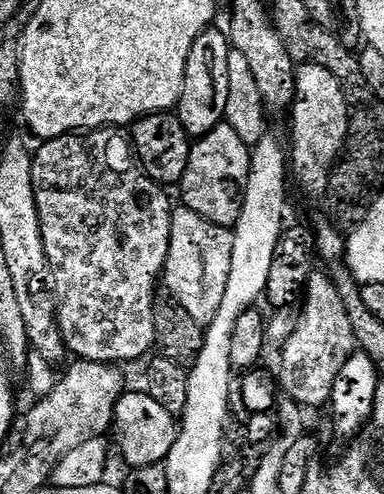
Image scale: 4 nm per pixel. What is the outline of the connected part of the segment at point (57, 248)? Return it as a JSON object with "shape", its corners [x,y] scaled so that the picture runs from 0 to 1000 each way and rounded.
{"shape":[[[237,261],[221,269],[195,269],[188,273],[161,273],[154,281],[122,281],[107,291],[109,300],[102,306],[86,308],[83,320],[89,326],[89,389],[94,391],[94,423],[104,431],[104,472],[109,474],[109,486],[115,488],[115,512],[120,514],[120,526],[130,538],[130,563],[135,567],[135,587],[141,591],[141,607],[151,613],[151,656],[156,658],[156,674],[167,682],[167,698],[174,713],[185,721],[203,727],[227,727],[242,735],[284,735],[289,739],[320,739],[318,735],[349,735],[357,727],[378,729],[383,721],[393,717],[396,704],[404,700],[401,692],[401,623],[406,619],[406,603],[401,595],[409,593],[411,581],[417,589],[417,567],[424,563],[432,545],[432,522],[438,520],[438,496],[443,494],[443,431],[448,425],[448,409],[430,385],[414,372],[398,370],[380,348],[370,344],[349,310],[341,283],[318,275],[320,267],[307,261]]]}

